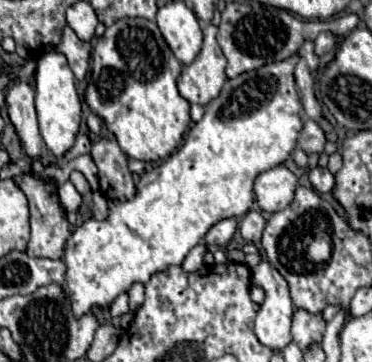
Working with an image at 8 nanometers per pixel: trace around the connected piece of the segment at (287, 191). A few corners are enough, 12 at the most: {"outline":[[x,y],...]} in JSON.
{"outline":[[277,165],[255,179],[263,211],[275,213],[293,201],[297,177]]}

